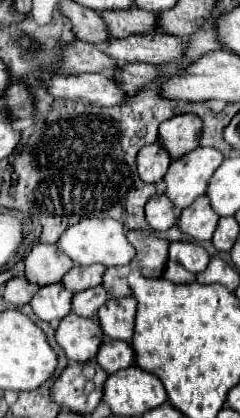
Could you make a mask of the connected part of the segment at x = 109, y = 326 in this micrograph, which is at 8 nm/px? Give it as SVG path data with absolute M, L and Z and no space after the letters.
M133 297L109 299L97 313L103 333L115 340L129 341L133 337L133 315L137 313L137 301Z

